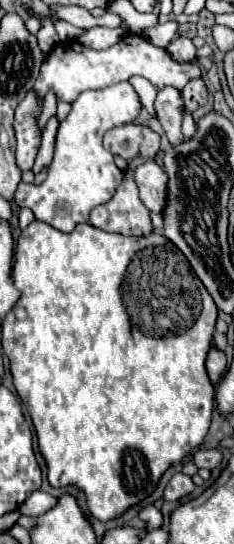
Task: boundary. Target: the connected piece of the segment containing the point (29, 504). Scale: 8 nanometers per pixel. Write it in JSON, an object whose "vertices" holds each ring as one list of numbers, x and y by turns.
{"vertices":[[36,490,36,492,32,492,32,494,24,500,24,504,20,506,20,512,22,512,22,514,30,514,30,516,40,516,40,514,44,514,48,508,52,508,54,504,56,504,56,498,54,498,52,494,42,492,42,490]]}

